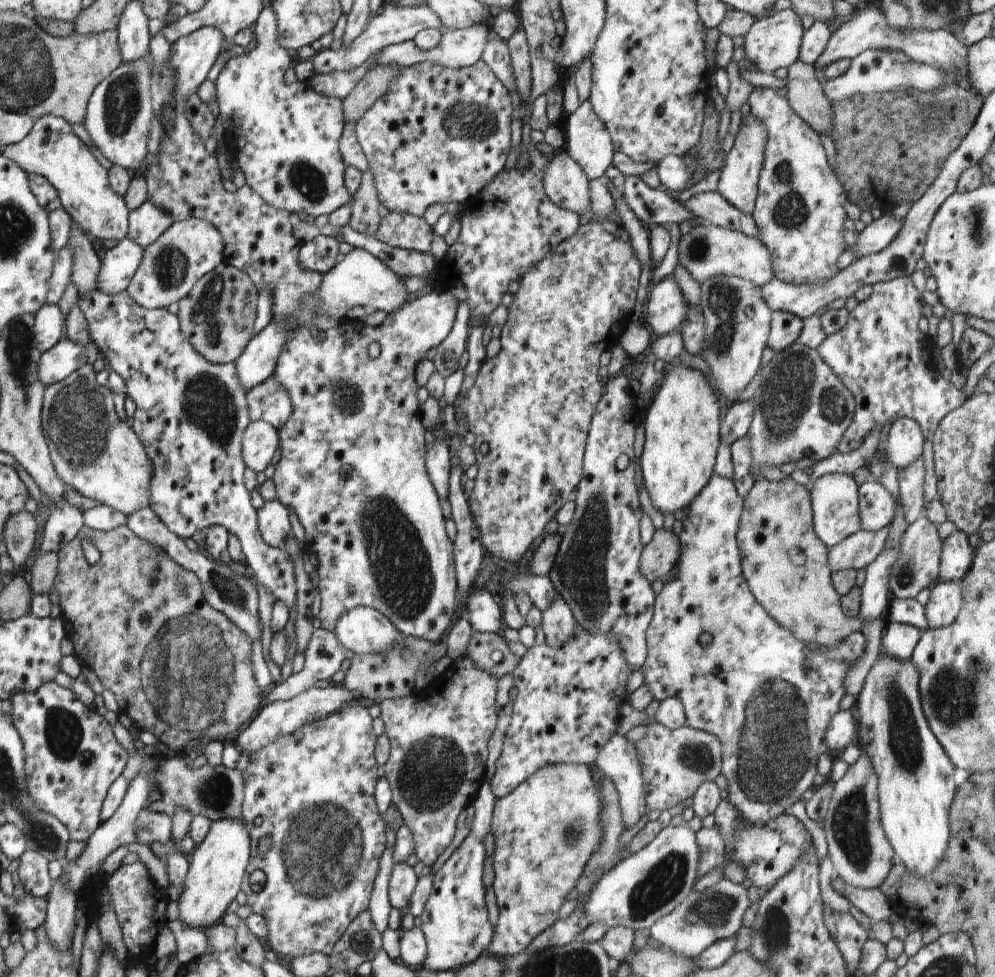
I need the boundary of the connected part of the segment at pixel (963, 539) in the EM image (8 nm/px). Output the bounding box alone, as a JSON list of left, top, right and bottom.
[939,529,974,582]

